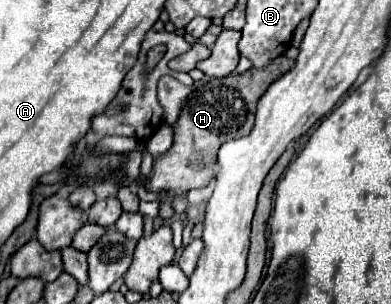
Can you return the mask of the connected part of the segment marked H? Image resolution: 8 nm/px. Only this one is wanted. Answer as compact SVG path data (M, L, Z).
M278 56L268 68L256 70L250 68L244 74L230 74L224 78L216 78L194 90L186 100L182 114L174 126L174 144L172 148L154 160L154 174L146 184L148 190L174 190L174 192L188 192L192 188L204 188L216 176L216 154L224 142L242 138L250 134L254 128L254 114L256 104L264 96L270 84L282 78L286 72L294 68L294 60L286 56Z

